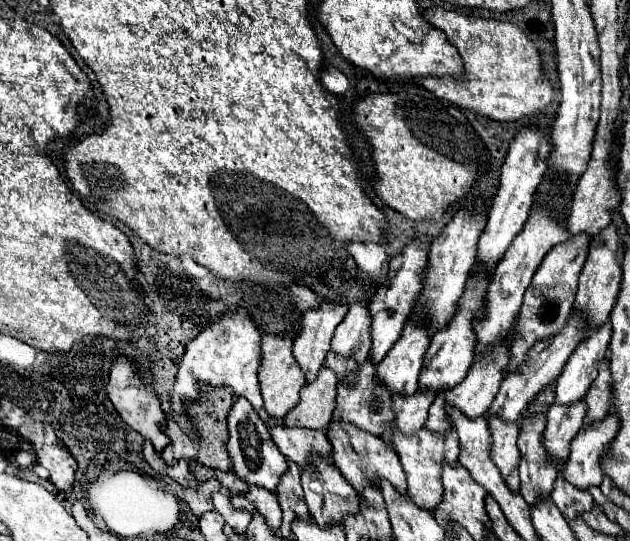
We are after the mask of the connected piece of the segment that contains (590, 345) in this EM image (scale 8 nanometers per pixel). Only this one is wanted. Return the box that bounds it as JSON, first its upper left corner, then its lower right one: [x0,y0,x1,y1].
[556,322,612,404]

